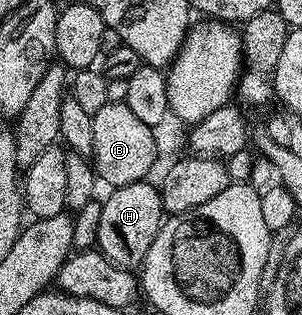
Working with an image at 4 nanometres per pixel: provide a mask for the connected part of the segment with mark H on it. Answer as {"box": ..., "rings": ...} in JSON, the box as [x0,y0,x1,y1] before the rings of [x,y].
{"box":[97,180,165,269],"rings":[[[139,180],[136,184],[116,188],[110,194],[108,200],[102,201],[101,226],[97,230],[98,251],[119,268],[138,269],[165,219],[159,188],[147,180]]]}

